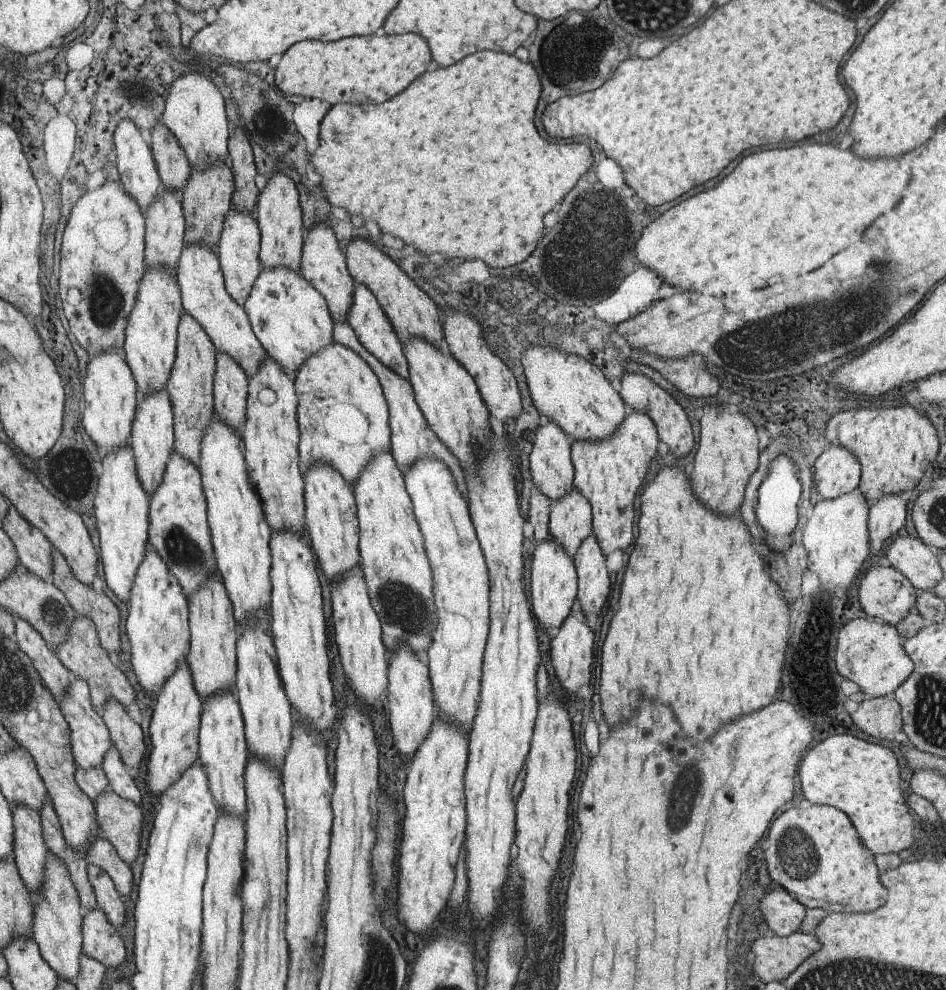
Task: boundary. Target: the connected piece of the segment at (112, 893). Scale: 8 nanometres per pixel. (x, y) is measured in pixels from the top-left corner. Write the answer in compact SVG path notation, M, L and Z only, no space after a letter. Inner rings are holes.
M87 863L88 880L96 895L96 904L108 917L108 920L118 928L123 924L125 910L123 898L115 890L109 875L98 866Z

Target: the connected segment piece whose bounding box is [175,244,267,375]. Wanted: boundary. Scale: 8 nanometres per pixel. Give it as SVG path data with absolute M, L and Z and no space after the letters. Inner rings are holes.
M185 245L178 260L175 279L180 289L183 312L202 326L216 350L232 357L246 374L257 372L267 353L252 331L244 308L229 296L224 287L224 277L216 253L204 245Z

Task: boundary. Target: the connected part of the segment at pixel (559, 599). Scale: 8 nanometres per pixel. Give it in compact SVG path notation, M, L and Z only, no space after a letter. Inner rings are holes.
M547 537L536 544L529 566L529 607L532 616L541 628L552 634L561 626L562 620L569 614L573 601L576 600L576 570L572 558L565 554L560 544Z

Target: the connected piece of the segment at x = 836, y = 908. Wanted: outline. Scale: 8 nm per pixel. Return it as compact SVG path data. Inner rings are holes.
M829 805L789 808L769 824L766 840L769 846L765 850L765 862L771 880L805 908L822 908L827 912L868 913L886 901L888 892L880 883L874 855L860 841L848 816L840 810Z

